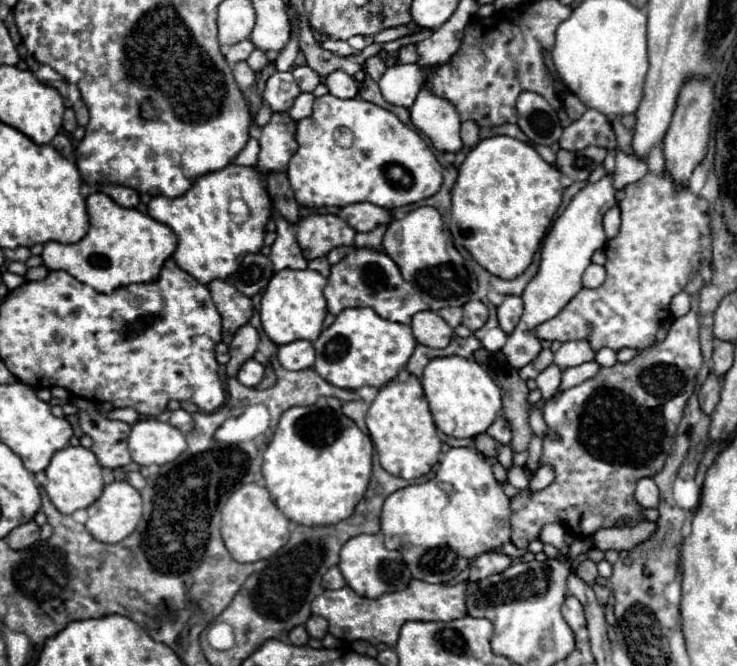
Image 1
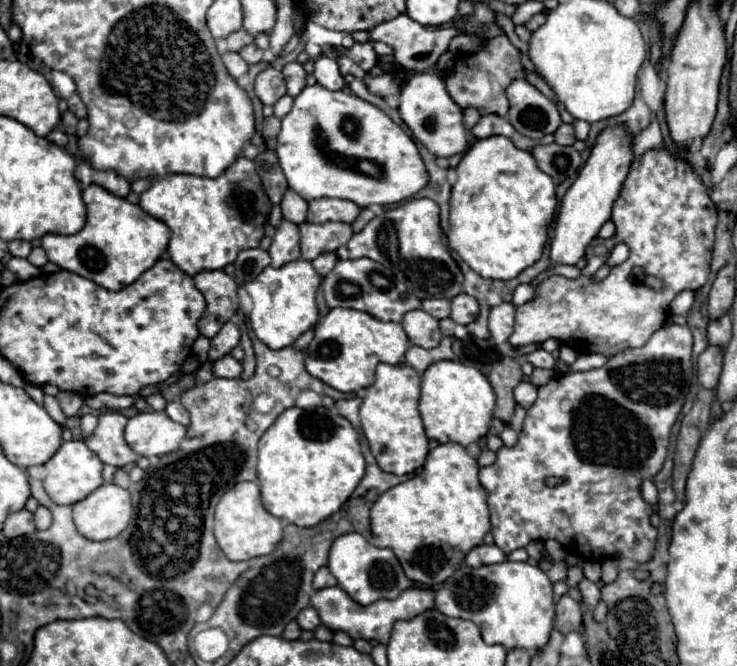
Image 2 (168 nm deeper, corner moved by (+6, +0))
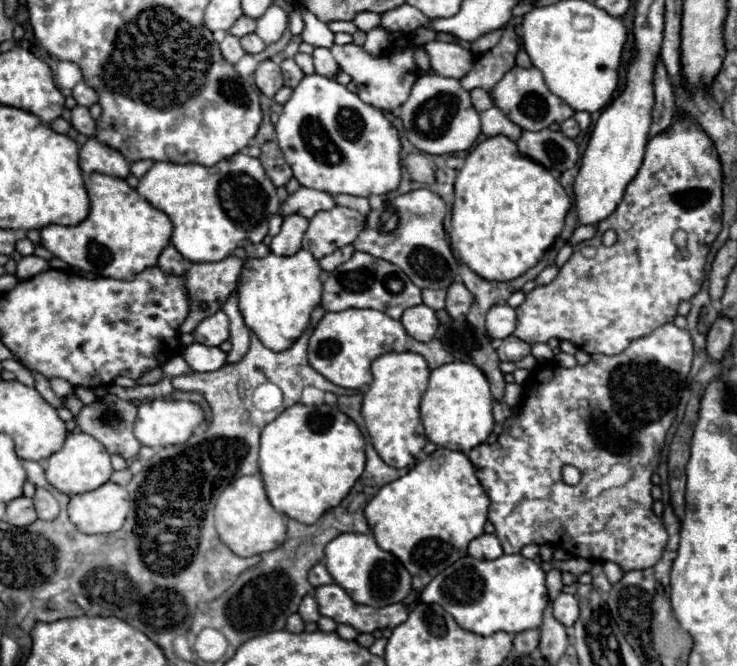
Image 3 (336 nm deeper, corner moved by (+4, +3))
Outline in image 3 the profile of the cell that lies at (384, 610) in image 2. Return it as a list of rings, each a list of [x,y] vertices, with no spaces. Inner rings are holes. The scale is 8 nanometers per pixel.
[[[339,584],[321,586],[315,590],[315,600],[319,604],[321,616],[333,618],[337,624],[349,624],[357,632],[375,632],[383,628],[395,628],[403,624],[409,616],[405,604],[389,604],[381,608],[357,604]]]

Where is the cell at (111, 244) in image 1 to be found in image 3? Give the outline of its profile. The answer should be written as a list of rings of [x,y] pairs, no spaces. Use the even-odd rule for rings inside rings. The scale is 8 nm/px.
[[[95,172],[85,178],[85,188],[91,200],[89,216],[77,226],[45,226],[41,246],[69,266],[103,278],[133,280],[145,268],[155,266],[173,234],[169,216],[153,208],[121,178]]]

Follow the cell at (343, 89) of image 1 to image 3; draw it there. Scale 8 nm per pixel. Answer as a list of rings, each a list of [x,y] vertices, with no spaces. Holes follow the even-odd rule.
[[[315,48],[313,52],[313,62],[315,62],[315,72],[325,78],[335,78],[339,72],[339,64],[331,56],[327,48]]]

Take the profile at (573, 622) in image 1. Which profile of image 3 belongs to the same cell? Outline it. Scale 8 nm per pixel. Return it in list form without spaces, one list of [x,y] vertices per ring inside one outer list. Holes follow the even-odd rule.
[[[561,592],[555,602],[553,602],[553,616],[563,624],[563,626],[573,626],[579,618],[579,600],[571,594]]]

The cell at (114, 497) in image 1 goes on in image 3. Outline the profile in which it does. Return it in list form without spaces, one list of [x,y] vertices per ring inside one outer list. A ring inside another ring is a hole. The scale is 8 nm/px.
[[[113,482],[97,490],[75,494],[69,502],[69,518],[83,534],[117,532],[129,512],[129,492]]]

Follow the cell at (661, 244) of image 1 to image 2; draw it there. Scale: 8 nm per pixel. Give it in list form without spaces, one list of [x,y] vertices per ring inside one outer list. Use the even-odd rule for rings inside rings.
[[[649,149],[635,157],[613,207],[611,221],[617,229],[615,235],[609,239],[595,237],[587,245],[587,265],[577,279],[549,277],[535,289],[531,301],[517,307],[515,331],[509,337],[511,345],[541,345],[555,337],[579,353],[613,357],[625,349],[647,343],[647,339],[663,327],[669,317],[669,303],[677,293],[687,289],[697,291],[705,285],[719,217],[701,177],[687,159],[675,157],[667,149]],[[617,243],[629,245],[629,259],[611,267],[603,281],[593,283],[591,275],[607,263]],[[647,275],[661,277],[665,289],[655,291],[647,287]]]

